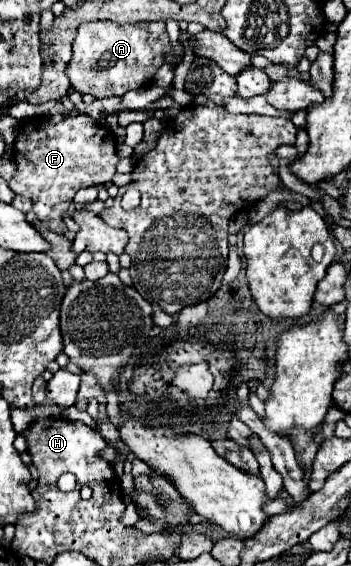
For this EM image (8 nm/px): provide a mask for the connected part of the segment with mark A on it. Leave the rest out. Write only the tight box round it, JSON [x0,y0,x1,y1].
[68,22,172,98]

